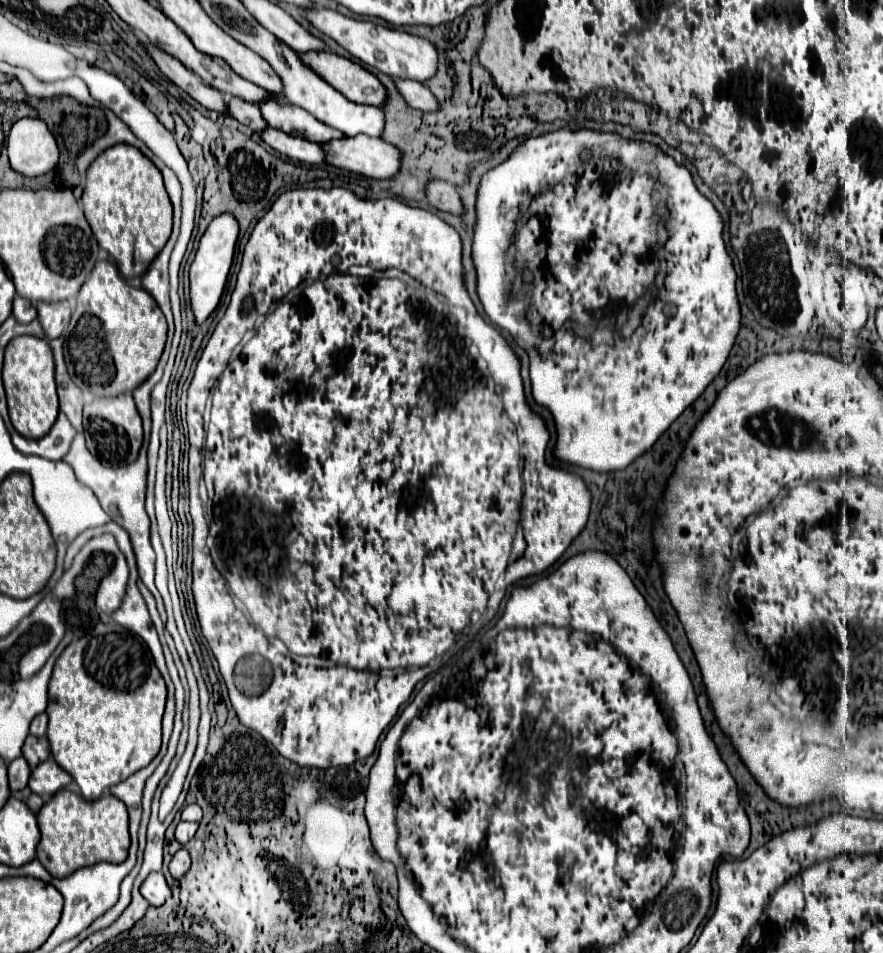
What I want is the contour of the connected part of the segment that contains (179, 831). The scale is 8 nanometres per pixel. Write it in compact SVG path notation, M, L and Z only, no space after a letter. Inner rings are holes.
M180 822L180 824L176 826L176 840L178 840L180 844L188 844L188 842L192 840L196 828L198 828L198 824L192 824L192 822Z

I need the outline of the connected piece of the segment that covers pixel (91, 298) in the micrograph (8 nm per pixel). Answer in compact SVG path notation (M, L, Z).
M110 260L96 262L90 278L82 284L78 292L76 312L72 314L66 332L64 358L68 374L78 388L94 392L98 396L118 396L124 392L132 392L134 386L142 384L154 372L158 358L164 350L166 330L168 326L162 310L144 288L128 286Z

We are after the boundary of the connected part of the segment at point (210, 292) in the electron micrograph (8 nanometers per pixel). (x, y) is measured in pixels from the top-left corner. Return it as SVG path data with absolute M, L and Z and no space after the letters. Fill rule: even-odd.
M222 214L210 222L208 230L204 232L196 258L190 266L190 304L192 304L192 314L198 324L206 322L206 318L214 312L214 308L220 302L230 266L232 266L232 256L234 256L234 246L238 238L238 222L234 220L232 214Z

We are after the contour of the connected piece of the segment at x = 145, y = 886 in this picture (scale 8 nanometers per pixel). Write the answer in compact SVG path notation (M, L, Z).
M154 872L154 874L150 874L150 876L142 882L140 894L142 894L152 906L164 904L164 900L170 896L170 888L168 888L162 872Z

